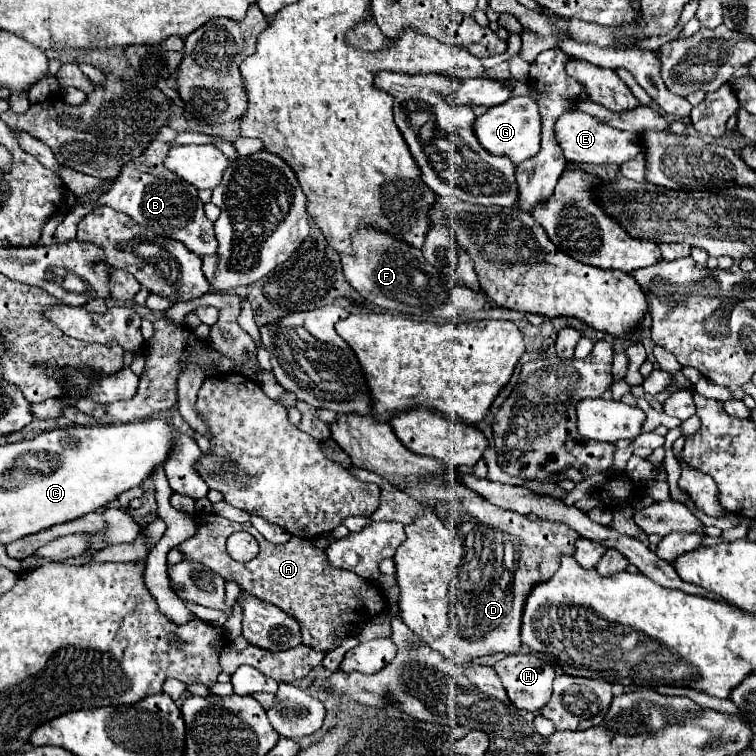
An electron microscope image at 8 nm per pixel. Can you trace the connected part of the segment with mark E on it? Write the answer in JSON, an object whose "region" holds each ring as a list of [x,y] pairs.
{"region":[[[580,111],[564,113],[558,117],[554,125],[554,137],[564,151],[568,161],[576,163],[598,163],[598,165],[622,165],[634,159],[640,153],[638,137],[634,133],[626,133],[620,129],[610,129],[610,125],[600,123],[596,117],[590,117]]]}

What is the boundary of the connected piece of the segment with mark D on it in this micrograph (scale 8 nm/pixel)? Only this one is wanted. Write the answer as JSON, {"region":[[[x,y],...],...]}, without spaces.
{"region":[[[338,415],[338,419],[330,423],[330,433],[332,439],[350,455],[356,467],[374,471],[394,483],[400,483],[406,477],[418,477],[418,483],[410,485],[406,493],[422,503],[424,515],[406,527],[406,541],[394,555],[396,579],[398,587],[402,589],[398,605],[402,609],[402,621],[410,627],[410,631],[456,665],[464,665],[476,657],[500,651],[508,655],[516,653],[522,645],[520,619],[530,589],[556,573],[560,557],[574,553],[574,543],[580,535],[564,523],[552,523],[546,519],[530,521],[526,515],[498,509],[462,485],[446,485],[442,473],[448,469],[448,465],[432,457],[418,457],[416,453],[408,451],[398,441],[392,427],[378,421],[374,415]]]}

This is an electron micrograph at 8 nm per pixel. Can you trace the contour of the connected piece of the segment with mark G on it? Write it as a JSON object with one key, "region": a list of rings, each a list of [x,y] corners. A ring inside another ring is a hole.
{"region":[[[510,97],[502,105],[490,107],[484,115],[474,121],[474,133],[480,145],[492,153],[508,157],[514,165],[534,157],[540,149],[540,113],[538,105],[530,97]]]}

